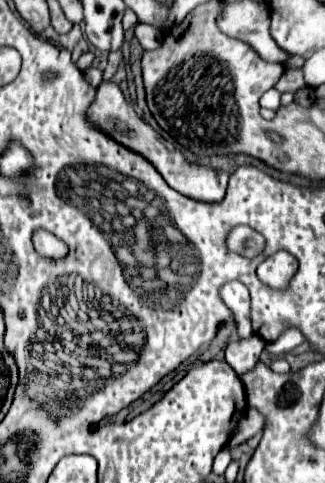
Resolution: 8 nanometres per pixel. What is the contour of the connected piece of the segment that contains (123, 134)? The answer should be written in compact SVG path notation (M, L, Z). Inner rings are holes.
M102 80L100 86L98 86L98 94L96 94L96 100L94 104L90 106L90 112L88 112L90 120L94 124L98 124L108 136L112 136L114 140L118 140L120 144L124 144L126 148L130 150L136 150L140 152L144 158L148 158L154 168L162 174L162 178L166 180L166 184L170 188L174 188L176 192L180 192L182 196L188 196L192 200L198 200L198 202L220 202L226 194L226 184L228 184L228 174L224 172L214 172L206 166L200 166L200 164L190 164L182 158L182 154L170 144L166 142L158 132L154 132L134 110L132 106L124 100L120 88L114 84L114 82L106 82Z

